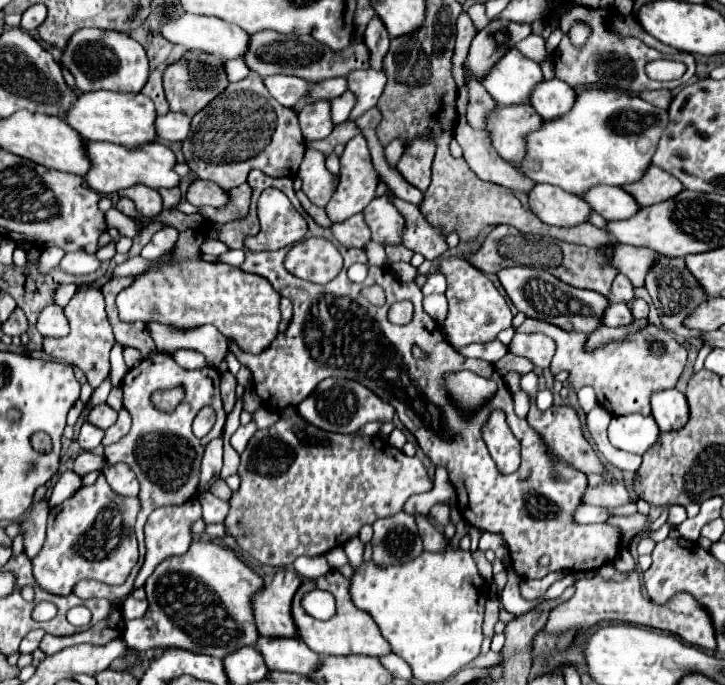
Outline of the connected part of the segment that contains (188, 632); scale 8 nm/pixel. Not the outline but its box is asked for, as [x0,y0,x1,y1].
[124,540,262,658]

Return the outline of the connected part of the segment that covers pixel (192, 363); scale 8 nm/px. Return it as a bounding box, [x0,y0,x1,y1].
[172,350,206,370]

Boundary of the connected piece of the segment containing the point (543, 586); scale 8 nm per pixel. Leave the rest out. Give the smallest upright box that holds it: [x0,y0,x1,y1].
[520,571,566,598]

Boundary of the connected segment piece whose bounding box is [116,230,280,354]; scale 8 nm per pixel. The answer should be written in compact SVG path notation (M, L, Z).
M196 230L182 232L174 250L170 252L170 256L174 258L172 264L164 264L160 268L150 270L144 276L138 276L132 286L128 286L126 290L122 290L118 294L116 304L118 304L118 310L120 310L120 318L124 322L136 322L136 320L146 322L146 324L160 322L160 324L170 324L170 326L184 328L184 330L198 328L198 326L204 326L204 324L212 324L226 338L236 340L242 350L246 350L250 354L262 352L264 348L268 348L268 344L278 334L280 294L262 276L240 272L240 268L236 268L236 266L200 260L200 244L202 244L202 236Z

